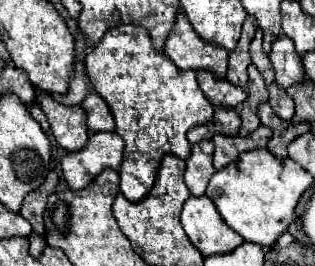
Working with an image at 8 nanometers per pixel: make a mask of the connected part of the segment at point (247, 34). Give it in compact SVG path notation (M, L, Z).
M248 16L246 22L244 22L244 28L242 28L242 36L238 40L238 46L230 52L230 60L228 60L228 74L226 74L226 80L232 82L234 86L240 86L240 88L246 88L246 82L248 82L248 74L246 74L246 68L250 64L250 54L248 54L248 46L252 42L252 36L256 32L256 24L252 22L254 18Z

